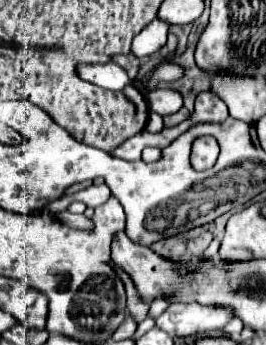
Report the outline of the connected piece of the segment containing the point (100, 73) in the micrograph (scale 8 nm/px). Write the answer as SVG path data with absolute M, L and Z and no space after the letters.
M113 62L81 66L79 76L105 90L123 90L127 84L131 84L131 78L127 76L127 72L119 64L113 64Z

